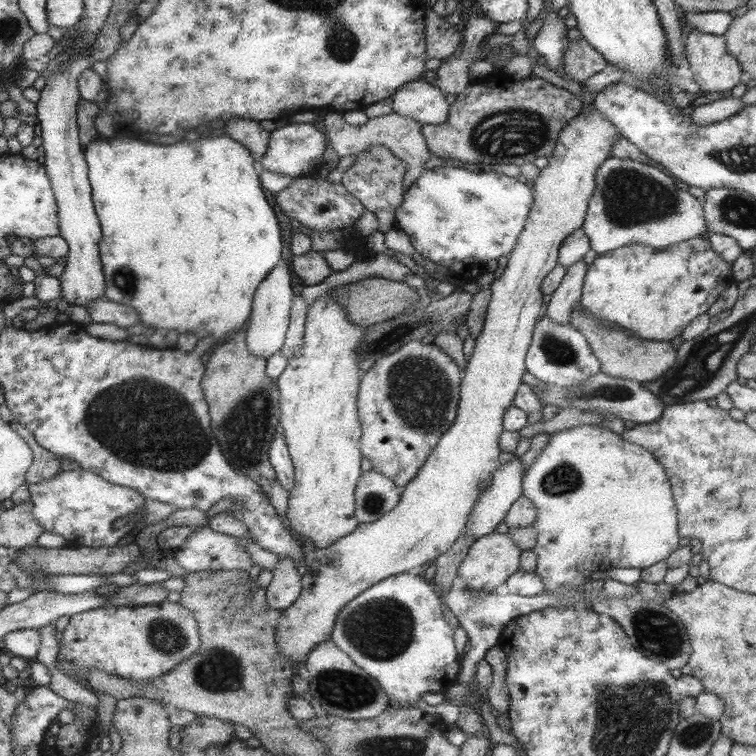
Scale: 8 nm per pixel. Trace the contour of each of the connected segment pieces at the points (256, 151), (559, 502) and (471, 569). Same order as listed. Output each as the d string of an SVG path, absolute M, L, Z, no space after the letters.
M229 120L223 127L225 133L239 144L245 145L255 158L261 158L268 152L270 132L265 131L255 120Z
M581 425L553 433L548 444L543 448L543 451L525 470L522 478L522 494L537 509L537 516L532 524L533 530L537 532L537 539L535 539L535 546L533 546L532 550L537 556L534 572L541 578L544 590L581 588L582 591L585 591L588 589L589 584L587 576L593 574L593 572L597 572L597 570L605 571L610 568L647 568L652 564L658 563L660 560L665 561L678 548L678 520L675 520L675 516L678 516L678 514L675 514L676 505L673 504L674 497L671 494L670 481L667 480L667 475L663 471L663 467L661 467L657 459L647 452L647 450L635 444L627 443L619 435L606 430L603 426Z
M503 529L485 534L485 536L479 536L471 542L465 558L459 562L457 575L465 580L466 588L493 593L499 584L505 583L514 572L518 571L521 551Z

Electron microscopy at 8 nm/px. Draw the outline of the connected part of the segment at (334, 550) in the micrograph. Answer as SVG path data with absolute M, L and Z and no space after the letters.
M591 108L589 114L575 114L562 128L562 132L559 132L558 142L553 153L547 158L547 165L530 184L534 202L531 204L522 234L508 254L509 259L503 273L489 286L490 301L481 332L475 338L474 348L466 362L462 387L459 388L457 418L454 423L435 445L422 468L419 468L418 474L403 487L398 504L388 514L383 514L375 522L358 524L351 534L335 540L327 548L305 551L305 574L300 577L301 592L291 606L283 609L283 615L279 617L275 631L278 654L284 660L291 662L292 667L297 662L304 662L309 652L319 642L331 640L331 628L334 628L335 616L338 616L339 610L355 596L387 577L415 572L421 564L445 553L463 533L471 510L474 508L475 499L489 485L491 475L501 465L497 458L500 452L498 439L504 432L503 416L517 395L522 376L526 372L525 356L530 346L535 320L543 314L541 280L557 264L558 248L563 239L582 226L586 218L587 204L595 191L595 172L603 161L613 156L611 145L617 137L621 137L617 128L607 118L603 118L595 108Z

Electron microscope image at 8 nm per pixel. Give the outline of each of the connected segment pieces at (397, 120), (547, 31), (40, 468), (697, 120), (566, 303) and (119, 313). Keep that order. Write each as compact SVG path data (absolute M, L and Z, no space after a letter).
M327 110L327 114L322 118L322 123L325 127L326 140L339 157L349 156L349 154L357 155L363 150L368 150L371 146L381 146L387 148L400 161L405 162L407 167L405 178L403 179L404 191L425 172L423 164L432 156L429 150L427 150L423 134L421 134L422 124L393 112L368 118L365 124L355 128L355 126L349 126L343 120L341 113Z
M547 12L543 16L543 22L541 22L541 28L537 32L534 41L534 50L545 58L545 64L547 68L553 72L561 72L559 74L563 76L563 52L567 48L568 39L566 38L566 27L562 22L562 18L557 15L557 12Z
M13 418L9 425L30 445L34 453L33 464L26 474L27 483L39 484L55 478L62 471L59 456L40 446L31 430L25 428L17 419Z
M729 96L716 99L710 103L694 107L691 112L691 124L705 126L705 124L713 124L725 120L741 111L743 106L744 104L740 97Z
M583 260L565 267L565 274L559 286L551 293L545 315L555 324L569 324L571 308L582 296L583 279L586 278L587 266Z
M106 296L87 303L85 308L92 322L99 322L99 324L114 324L125 329L132 324L141 322L137 312L131 306L117 304Z

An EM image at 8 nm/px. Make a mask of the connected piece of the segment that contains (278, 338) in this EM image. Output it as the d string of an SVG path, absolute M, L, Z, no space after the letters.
M285 264L274 266L255 289L250 317L243 330L246 332L246 347L259 358L269 358L271 354L275 354L277 350L280 350L285 340L285 333L289 324L291 298L294 296L291 291L287 267L288 265Z

